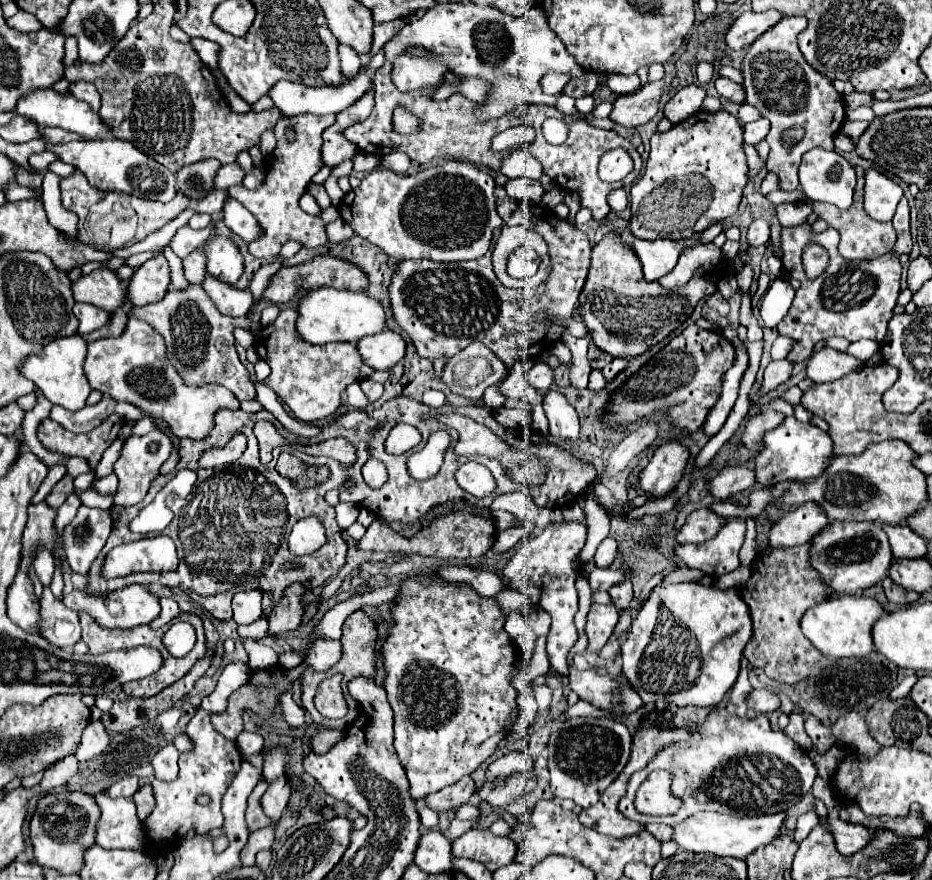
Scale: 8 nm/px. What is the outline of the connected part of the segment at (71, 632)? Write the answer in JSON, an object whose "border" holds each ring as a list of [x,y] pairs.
{"border":[[[49,588],[43,590],[43,598],[47,600],[45,604],[41,604],[41,612],[45,610],[45,616],[41,614],[39,620],[39,634],[43,638],[47,638],[51,644],[59,646],[59,648],[67,648],[74,646],[81,639],[81,624],[79,616],[73,610],[65,610],[65,604],[59,602]]]}

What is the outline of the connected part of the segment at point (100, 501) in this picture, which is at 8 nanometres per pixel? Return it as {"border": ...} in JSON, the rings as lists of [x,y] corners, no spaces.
{"border":[[[74,489],[81,502],[89,507],[97,507],[103,510],[108,510],[113,504],[113,496],[103,496],[92,489],[79,490]]]}

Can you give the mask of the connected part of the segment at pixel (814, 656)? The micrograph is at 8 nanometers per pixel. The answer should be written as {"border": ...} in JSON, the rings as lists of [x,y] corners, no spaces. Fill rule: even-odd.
{"border":[[[809,544],[785,550],[771,546],[765,548],[751,566],[753,576],[739,588],[753,618],[753,638],[743,654],[753,668],[759,668],[769,678],[785,684],[797,684],[813,674],[821,674],[827,666],[833,666],[833,660],[819,654],[799,626],[799,618],[803,618],[807,608],[833,596],[833,590],[827,590],[827,584],[811,566],[809,550]]]}

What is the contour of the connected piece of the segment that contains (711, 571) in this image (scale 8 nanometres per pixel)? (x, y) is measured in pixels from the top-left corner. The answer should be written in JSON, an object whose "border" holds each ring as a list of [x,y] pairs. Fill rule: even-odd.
{"border":[[[729,520],[719,534],[701,544],[681,544],[675,554],[689,566],[709,576],[721,576],[741,566],[739,550],[745,538],[745,522]]]}

